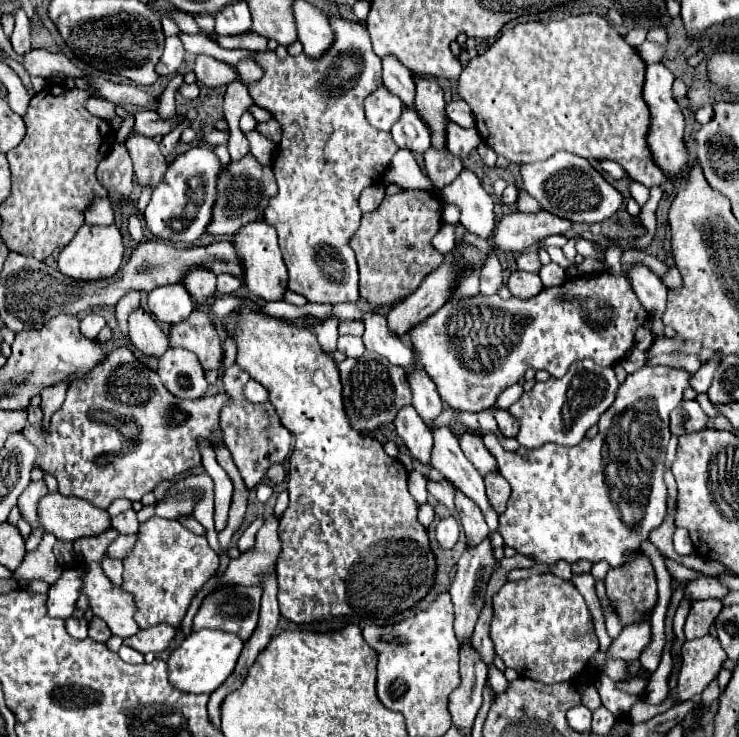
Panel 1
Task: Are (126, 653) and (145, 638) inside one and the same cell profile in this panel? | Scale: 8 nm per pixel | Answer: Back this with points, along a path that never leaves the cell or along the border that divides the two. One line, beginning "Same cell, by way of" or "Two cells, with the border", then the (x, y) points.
Two cells, with the border (124, 644), (128, 645), (129, 647), (132, 647), (133, 649), (135, 649), (135, 651), (138, 651), (139, 653), (142, 653), (144, 655)

